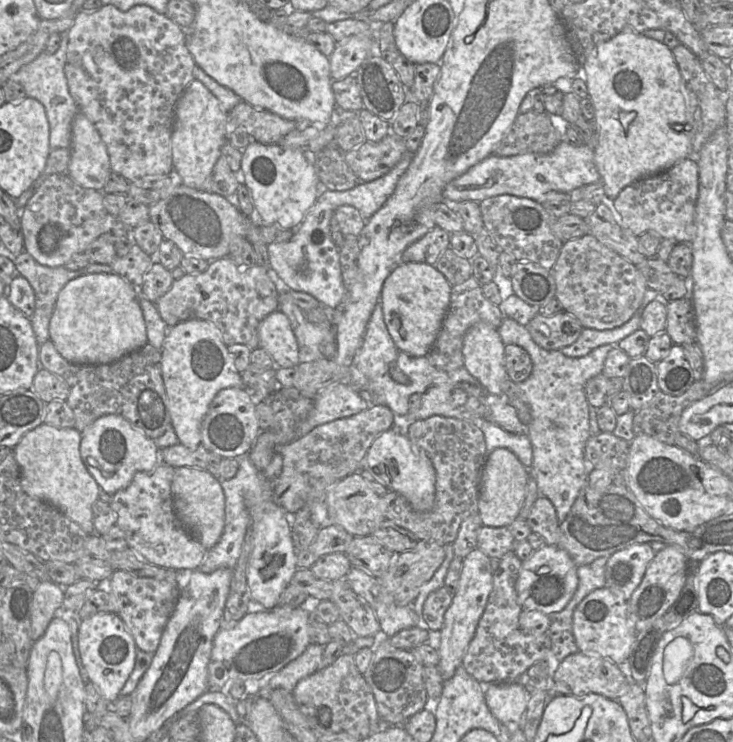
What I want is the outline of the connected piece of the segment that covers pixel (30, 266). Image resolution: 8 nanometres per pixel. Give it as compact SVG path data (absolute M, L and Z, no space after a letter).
M27 251L16 257L14 265L17 272L25 277L35 292L35 310L30 317L32 328L39 346L50 339L49 324L61 289L72 279L92 273L114 273L108 264L90 263L80 270L69 270L64 266L49 267L39 264Z

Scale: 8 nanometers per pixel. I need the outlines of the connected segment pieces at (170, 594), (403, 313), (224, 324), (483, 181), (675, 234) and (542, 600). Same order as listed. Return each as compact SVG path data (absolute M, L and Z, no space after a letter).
M114 570L105 586L114 597L114 612L125 623L137 649L155 653L179 599L179 585L175 580L141 577L126 571Z
M420 262L397 264L385 279L380 302L387 330L400 352L426 356L441 330L450 304L452 286L434 265Z
M223 257L208 261L209 265L207 269L201 273L188 274L186 273L182 278L174 280L170 289L155 303L162 319L167 323L169 327L172 327L180 322L190 320L190 319L202 319L212 322L220 331L222 335L222 340L226 346L233 344L244 344L248 346L251 350L259 347L259 326L262 320L270 313L277 311L279 308L278 302L278 291L276 289L276 281L268 275L268 270L259 265L254 266L238 266L234 261L228 257Z
M561 141L548 154L528 153L510 157L490 155L449 182L443 190L443 199L451 204L464 201L480 203L491 197L508 194L537 200L549 191L569 194L582 186L595 184L600 179L594 163L594 150L588 145L574 146Z
M686 158L667 171L637 180L625 187L614 201L609 201L617 223L631 231L635 236L655 231L662 239L675 240L676 243L691 244L695 238L695 209L699 194L699 169L694 159Z
M546 545L535 550L522 562L516 582L518 603L524 610L537 610L544 614L560 612L574 596L578 588L578 566L570 555L559 546Z

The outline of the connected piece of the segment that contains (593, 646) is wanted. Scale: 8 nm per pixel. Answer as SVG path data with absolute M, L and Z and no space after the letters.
M606 587L592 591L574 610L573 635L579 651L585 654L599 656L615 664L628 660L637 636L628 601Z

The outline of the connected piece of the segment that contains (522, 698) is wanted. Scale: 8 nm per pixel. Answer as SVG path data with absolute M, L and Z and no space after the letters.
M517 682L490 683L484 687L488 708L506 726L521 726L530 693Z

